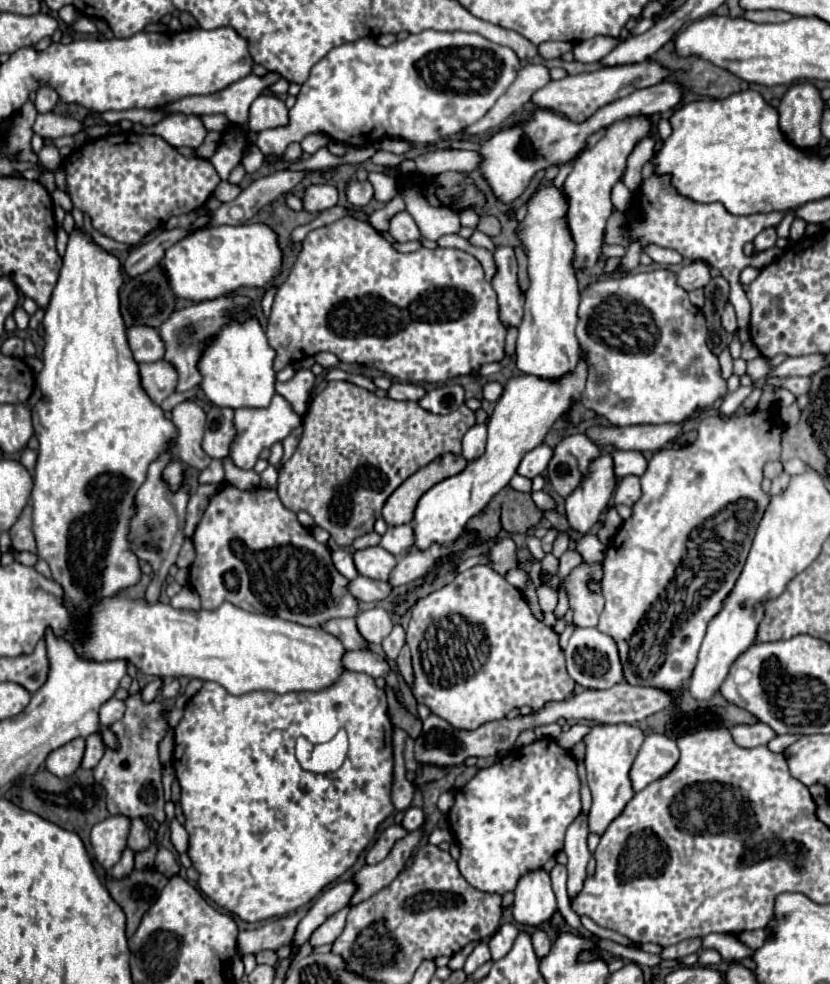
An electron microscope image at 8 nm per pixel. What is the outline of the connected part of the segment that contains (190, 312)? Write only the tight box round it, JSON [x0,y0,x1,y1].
[160,296,250,392]

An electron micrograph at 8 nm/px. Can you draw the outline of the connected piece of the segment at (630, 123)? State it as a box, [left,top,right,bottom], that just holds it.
[564,116,652,266]

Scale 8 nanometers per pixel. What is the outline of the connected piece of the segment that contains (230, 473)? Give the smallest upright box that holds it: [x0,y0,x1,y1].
[222,456,260,490]

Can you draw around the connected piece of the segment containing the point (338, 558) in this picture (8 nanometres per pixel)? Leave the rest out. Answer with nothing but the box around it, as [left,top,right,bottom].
[332,548,358,580]

